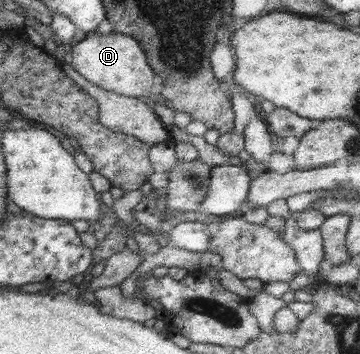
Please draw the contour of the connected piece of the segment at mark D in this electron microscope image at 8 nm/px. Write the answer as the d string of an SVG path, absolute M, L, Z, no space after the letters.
M92 33L72 47L72 66L90 83L116 94L123 94L132 98L147 100L150 96L150 88L156 84L156 73L148 62L146 50L140 48L140 42L132 36L112 33L101 36L99 33Z

